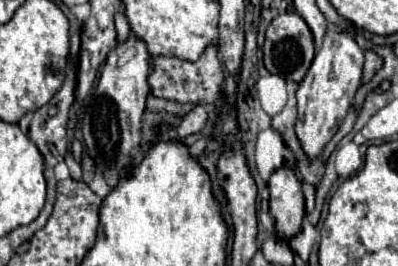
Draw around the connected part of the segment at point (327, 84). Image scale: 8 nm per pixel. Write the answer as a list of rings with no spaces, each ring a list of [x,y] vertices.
[[[330,27],[330,31],[324,35],[322,47],[316,51],[316,57],[304,81],[296,91],[296,99],[298,99],[296,135],[310,159],[320,157],[324,145],[334,137],[334,133],[342,125],[354,101],[354,95],[360,87],[362,65],[364,65],[364,51],[358,47],[354,37]]]

